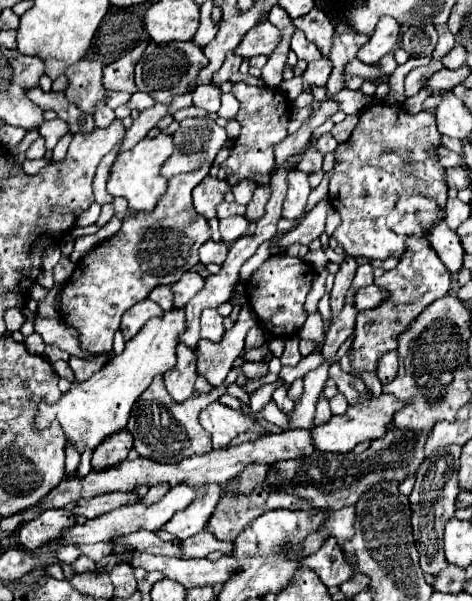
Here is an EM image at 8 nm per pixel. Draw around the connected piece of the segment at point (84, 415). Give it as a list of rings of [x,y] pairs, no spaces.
[[[173,308],[165,312],[163,318],[151,318],[143,326],[143,332],[126,342],[123,354],[113,356],[101,372],[91,376],[87,382],[73,384],[71,390],[65,392],[55,404],[41,404],[37,412],[37,426],[45,428],[57,420],[63,426],[67,440],[73,442],[79,452],[85,448],[97,448],[107,436],[127,426],[133,404],[149,388],[151,380],[175,366],[175,346],[179,344],[179,336],[185,328],[187,320],[183,308]]]

